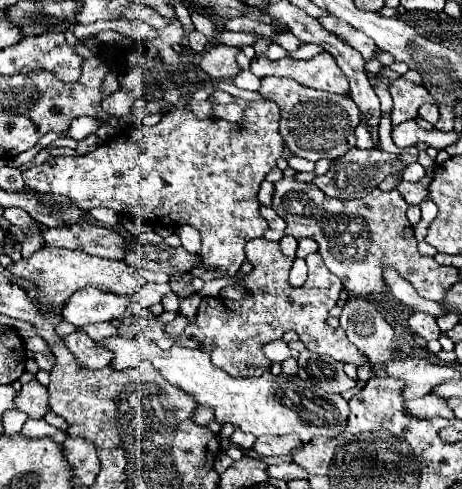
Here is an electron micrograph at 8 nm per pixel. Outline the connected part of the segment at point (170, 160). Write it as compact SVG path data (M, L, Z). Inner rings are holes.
M255 100L255 102L249 102L249 106L245 108L245 116L243 116L243 122L227 122L223 118L205 118L201 120L196 116L193 116L191 112L185 112L185 110L175 110L173 114L165 114L161 118L159 124L155 126L139 126L139 128L130 128L125 130L113 138L113 140L107 140L103 144L97 146L97 150L85 154L85 156L57 156L55 158L55 164L49 166L49 164L39 164L39 166L33 166L29 170L23 170L23 180L25 180L25 186L33 192L39 192L39 194L61 194L61 196L67 196L73 204L77 204L81 210L91 210L95 206L105 206L105 208L113 208L117 214L121 216L131 216L131 218L137 218L141 222L147 222L151 226L193 226L199 230L201 234L201 266L195 268L183 276L183 285L178 286L178 283L174 279L170 278L170 286L174 293L181 293L187 285L190 284L190 281L193 277L201 278L201 280L215 280L215 278L233 278L243 260L245 260L245 252L243 252L243 244L247 240L253 240L253 238L261 238L269 226L267 222L261 218L259 214L259 200L257 200L257 192L259 192L259 184L265 180L265 176L277 166L277 158L283 156L283 148L285 148L285 142L283 138L279 136L279 106L275 102L269 102L269 100Z

